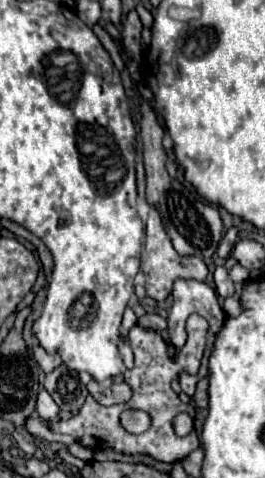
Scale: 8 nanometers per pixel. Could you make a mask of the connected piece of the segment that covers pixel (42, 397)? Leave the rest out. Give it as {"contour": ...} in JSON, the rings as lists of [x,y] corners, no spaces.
{"contour":[[[41,390],[41,392],[39,392],[39,398],[37,398],[37,412],[39,412],[39,416],[41,416],[45,422],[55,420],[57,414],[59,414],[59,406],[53,402],[53,398],[49,396],[47,390]]]}

